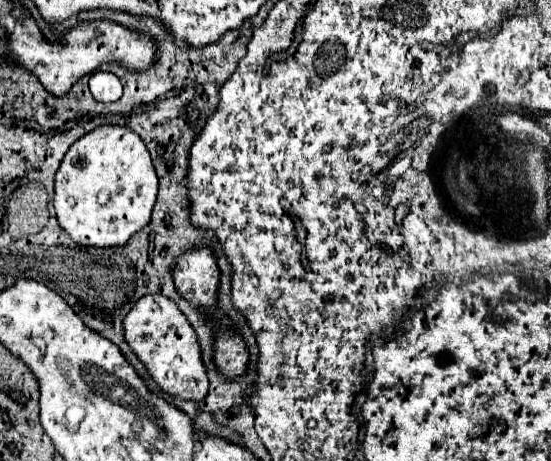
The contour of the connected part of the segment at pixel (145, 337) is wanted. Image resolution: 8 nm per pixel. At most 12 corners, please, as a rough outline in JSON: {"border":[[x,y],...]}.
{"border":[[145,296],[125,338],[167,394],[197,402],[209,380],[197,336],[169,298]]}

